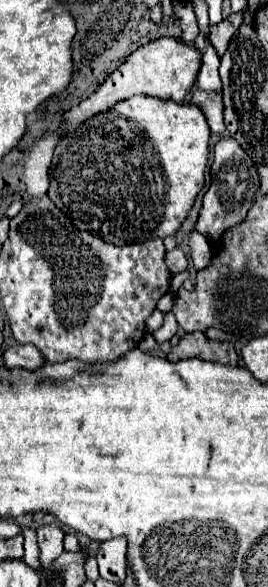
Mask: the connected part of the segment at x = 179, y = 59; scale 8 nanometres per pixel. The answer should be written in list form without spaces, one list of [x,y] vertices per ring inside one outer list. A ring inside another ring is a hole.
[[[160,37],[156,41],[150,41],[138,47],[134,53],[128,55],[128,59],[120,65],[120,69],[116,69],[116,73],[112,73],[108,81],[104,81],[104,85],[96,89],[96,93],[92,93],[92,97],[80,101],[80,105],[64,113],[62,121],[66,131],[70,127],[84,123],[88,117],[94,117],[96,113],[104,113],[112,109],[112,105],[126,101],[128,97],[134,97],[134,95],[150,95],[158,99],[184,103],[184,97],[192,91],[192,85],[196,81],[196,75],[200,69],[200,57],[202,55],[194,45],[188,45],[174,37]]]

